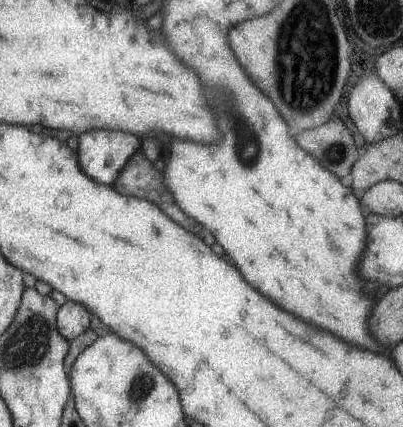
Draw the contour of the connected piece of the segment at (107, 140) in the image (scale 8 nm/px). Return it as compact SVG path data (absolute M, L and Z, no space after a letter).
M88 130L78 138L78 162L82 172L102 184L112 184L124 162L140 146L140 140L110 130Z

